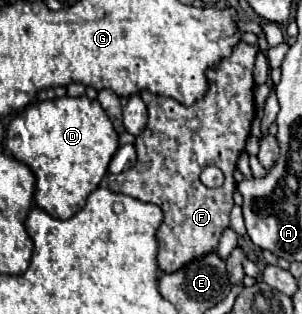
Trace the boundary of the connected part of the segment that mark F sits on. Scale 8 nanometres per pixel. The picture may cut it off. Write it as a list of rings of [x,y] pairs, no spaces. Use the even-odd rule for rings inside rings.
[[[235,44],[229,56],[217,66],[207,68],[205,76],[209,88],[193,106],[183,106],[173,98],[157,96],[147,90],[139,94],[147,104],[149,122],[135,140],[137,164],[117,176],[109,176],[107,188],[163,210],[163,222],[157,230],[157,264],[165,274],[177,272],[209,252],[215,252],[223,230],[229,228],[229,212],[237,188],[233,170],[237,168],[239,154],[245,150],[245,140],[255,116],[253,66],[257,54],[261,54],[257,44]],[[207,166],[223,170],[225,184],[221,188],[207,188],[201,184],[199,174]]]

